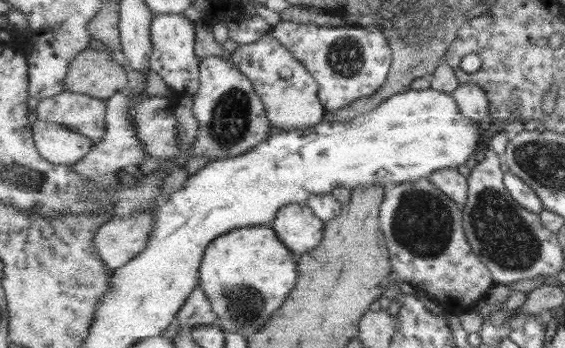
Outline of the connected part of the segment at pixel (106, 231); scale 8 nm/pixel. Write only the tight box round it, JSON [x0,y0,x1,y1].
[94,213,156,272]

